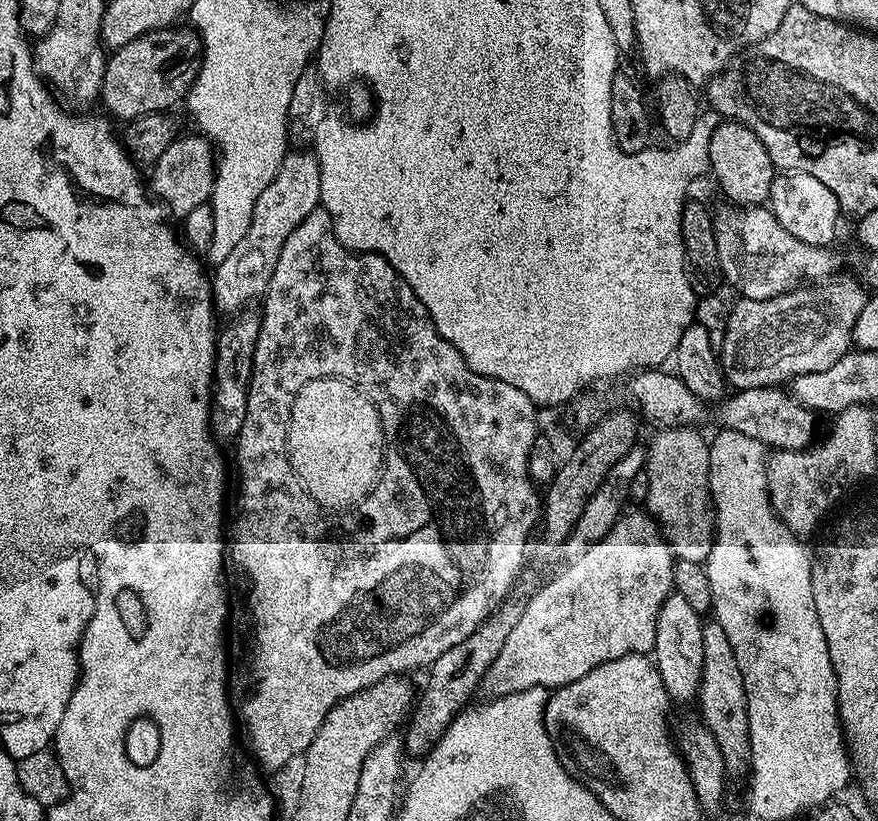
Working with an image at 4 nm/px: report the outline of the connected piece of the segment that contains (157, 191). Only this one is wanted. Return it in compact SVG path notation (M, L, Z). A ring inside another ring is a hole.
M181 135L172 140L170 146L166 146L166 150L162 150L162 154L150 168L150 172L152 172L151 195L161 205L168 204L169 210L177 218L188 216L190 210L194 210L194 206L209 203L212 199L212 187L216 181L217 157L214 155L214 145L207 136L195 135Z

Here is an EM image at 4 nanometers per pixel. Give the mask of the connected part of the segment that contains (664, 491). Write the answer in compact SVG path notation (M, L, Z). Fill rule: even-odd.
M668 426L646 448L646 471L648 474L648 499L646 511L653 517L673 553L681 560L703 565L712 549L714 535L714 509L708 495L708 444L692 426Z

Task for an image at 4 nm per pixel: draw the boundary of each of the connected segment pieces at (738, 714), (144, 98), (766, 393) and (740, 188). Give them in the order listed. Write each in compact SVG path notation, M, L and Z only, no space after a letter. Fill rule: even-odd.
M715 618L709 619L702 630L702 674L698 705L704 727L714 734L714 742L718 742L718 750L724 759L724 770L729 777L739 772L747 773L750 768L750 718L746 702L746 686L742 682L742 670L738 670L738 662L734 658L734 646L730 646L730 638L726 638L726 630Z
M169 26L159 28L156 32L147 32L130 42L126 46L115 49L107 57L104 65L104 80L100 83L99 103L104 103L103 111L109 117L115 118L120 122L137 120L140 116L145 116L151 112L167 113L168 108L172 108L176 103L183 101L187 97L188 90L191 88L198 61L202 55L200 47L200 35L191 26Z
M780 386L741 388L733 391L719 405L719 408L721 425L724 428L738 430L772 450L807 448L813 443L814 437L817 435L817 433L815 434L817 413L806 405L799 404Z
M725 119L710 138L708 166L711 175L716 175L716 184L724 191L725 201L736 206L760 206L771 197L772 183L778 175L772 167L772 159L762 146L758 134L737 120Z

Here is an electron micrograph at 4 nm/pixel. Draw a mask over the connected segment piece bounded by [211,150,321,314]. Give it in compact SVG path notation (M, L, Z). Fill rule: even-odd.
M289 151L278 174L274 174L274 182L270 182L270 186L266 186L266 190L258 194L250 230L246 230L242 242L238 242L238 246L230 250L230 255L222 263L215 265L216 276L214 272L211 277L212 299L221 313L243 312L263 297L274 274L274 266L278 266L278 254L282 254L282 246L286 246L286 238L294 234L296 227L305 220L306 214L319 207L320 163L316 160L315 151Z

